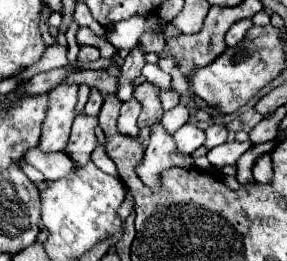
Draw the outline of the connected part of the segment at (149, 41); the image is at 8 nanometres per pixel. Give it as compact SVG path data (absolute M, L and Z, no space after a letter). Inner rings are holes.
M147 33L143 34L138 40L138 44L143 46L143 50L147 53L161 54L166 45L164 34L161 33Z

